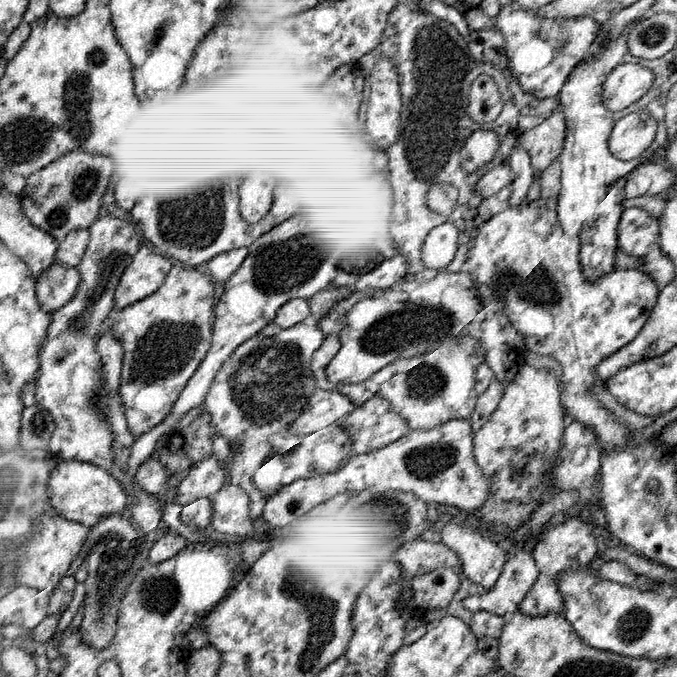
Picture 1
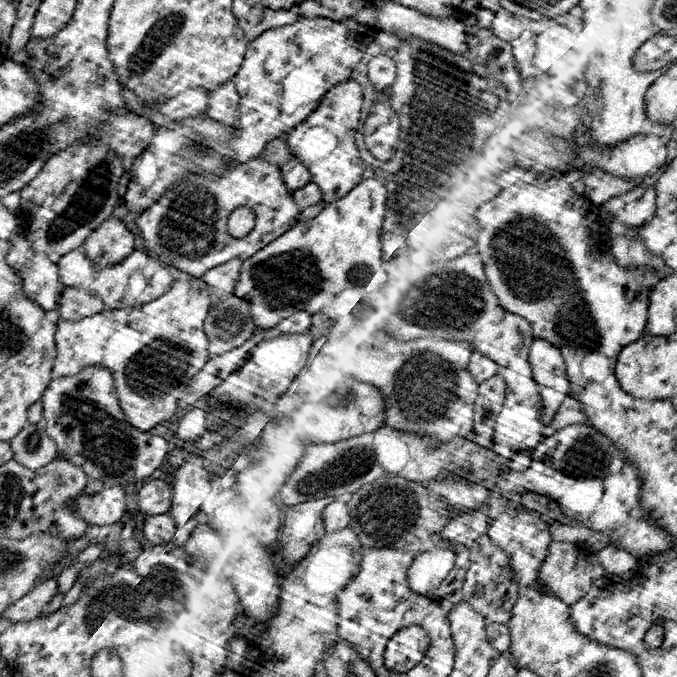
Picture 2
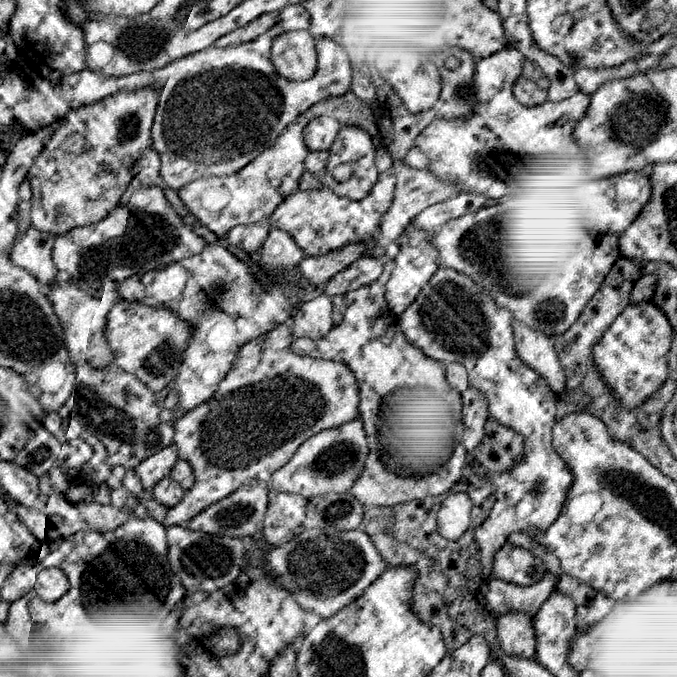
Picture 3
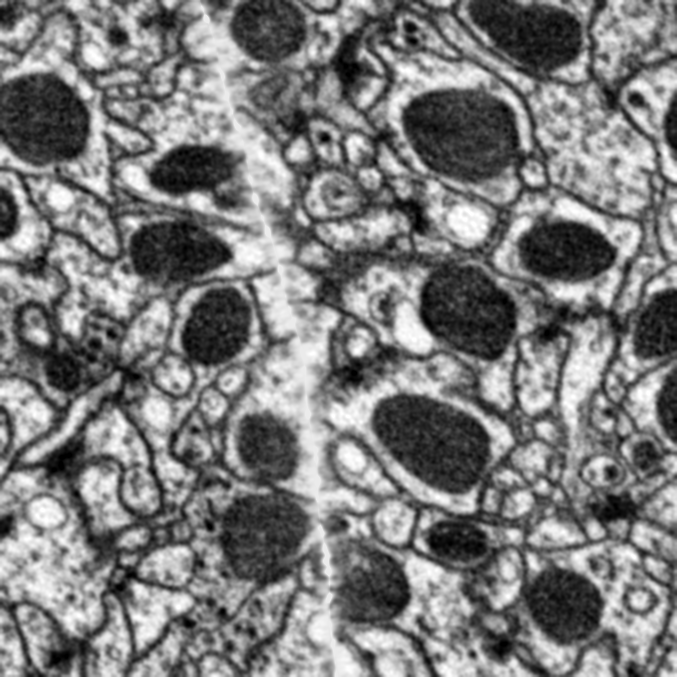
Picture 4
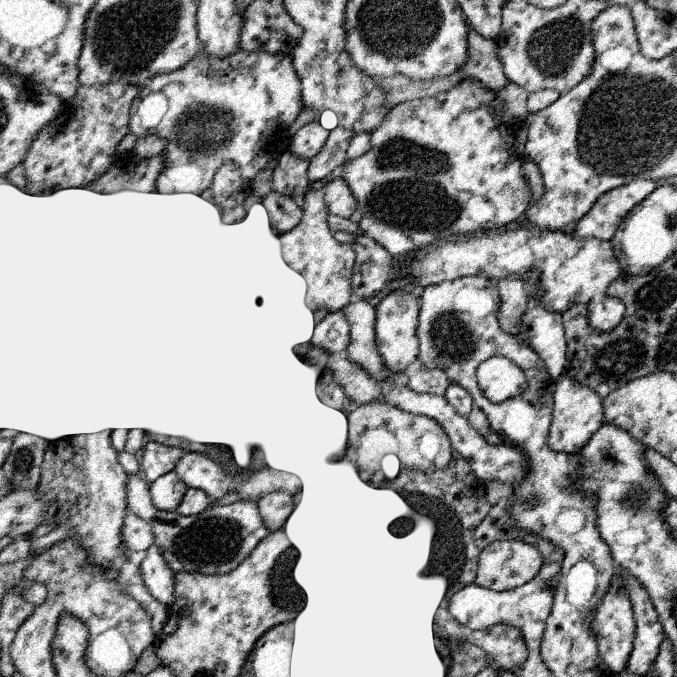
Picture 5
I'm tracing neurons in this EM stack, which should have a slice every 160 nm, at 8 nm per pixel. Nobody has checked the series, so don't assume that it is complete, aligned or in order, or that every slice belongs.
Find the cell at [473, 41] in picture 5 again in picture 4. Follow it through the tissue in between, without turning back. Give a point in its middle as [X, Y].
[160, 77]

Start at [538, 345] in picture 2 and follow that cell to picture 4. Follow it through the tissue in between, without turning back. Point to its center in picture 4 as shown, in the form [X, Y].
[148, 330]

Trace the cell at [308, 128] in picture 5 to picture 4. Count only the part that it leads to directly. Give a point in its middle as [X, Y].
[357, 150]

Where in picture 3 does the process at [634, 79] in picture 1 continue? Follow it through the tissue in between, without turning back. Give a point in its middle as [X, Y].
[572, 21]

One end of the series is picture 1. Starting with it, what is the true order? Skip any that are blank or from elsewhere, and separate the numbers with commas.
1, 2, 3, 4, 5

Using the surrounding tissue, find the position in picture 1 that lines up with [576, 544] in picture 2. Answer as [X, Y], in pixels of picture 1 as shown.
[570, 556]

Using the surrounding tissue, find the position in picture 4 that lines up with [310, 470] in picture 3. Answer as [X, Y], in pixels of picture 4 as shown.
[370, 489]

